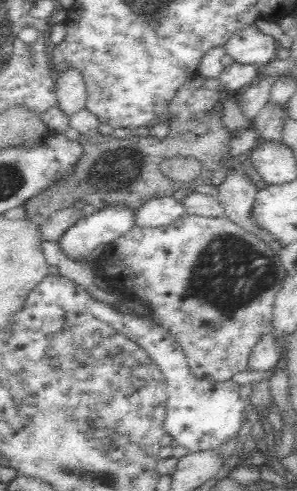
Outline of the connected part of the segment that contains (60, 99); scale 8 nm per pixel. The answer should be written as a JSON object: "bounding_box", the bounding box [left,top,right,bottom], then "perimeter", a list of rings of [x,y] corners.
{"bounding_box":[55,66,86,115],"perimeter":[[[65,66],[60,72],[55,72],[57,103],[61,110],[69,115],[86,107],[86,85],[81,71]]]}

